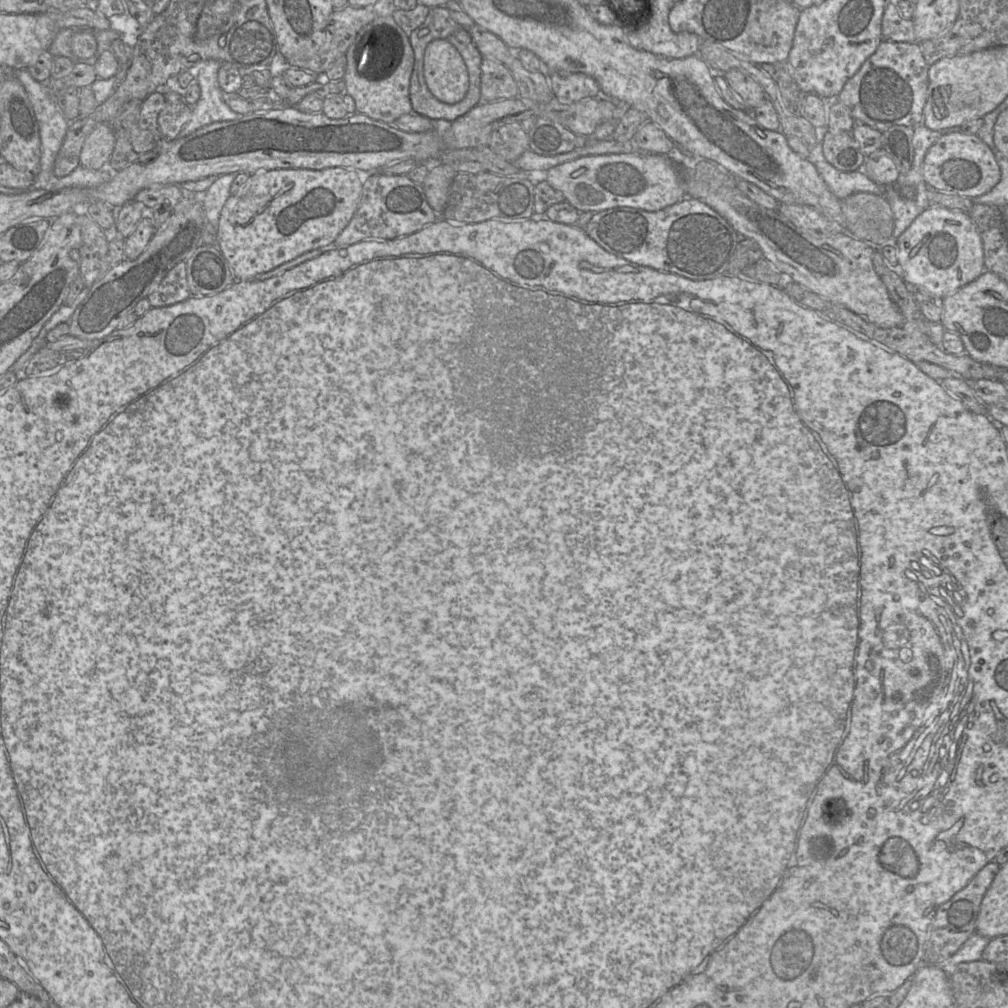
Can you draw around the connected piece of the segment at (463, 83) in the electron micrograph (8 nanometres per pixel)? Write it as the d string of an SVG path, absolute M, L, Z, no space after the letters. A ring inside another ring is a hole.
M436 39L427 45L424 78L431 94L446 104L460 102L469 89L467 66L447 39Z

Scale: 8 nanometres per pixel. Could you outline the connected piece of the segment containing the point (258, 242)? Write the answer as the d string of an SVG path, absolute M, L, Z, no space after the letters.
M343 167L251 174L225 202L217 227L220 251L235 281L250 280L306 252L333 244L359 206L364 175Z

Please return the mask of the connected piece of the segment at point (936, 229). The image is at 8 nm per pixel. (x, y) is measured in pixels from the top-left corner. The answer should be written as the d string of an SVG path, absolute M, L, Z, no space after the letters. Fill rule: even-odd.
M930 206L896 239L901 277L912 290L945 298L977 279L984 271L984 250L978 230L963 211Z

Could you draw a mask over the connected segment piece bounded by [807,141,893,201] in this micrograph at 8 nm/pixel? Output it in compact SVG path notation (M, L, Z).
M817 142L810 150L810 153L807 157L807 159L816 167L818 173L828 186L829 190L840 200L847 198L851 194L859 193L859 192L867 192L872 193L876 195L884 195L884 190L886 188L893 188L893 187L885 187L881 186L877 183L875 183L873 180L871 180L869 177L867 177L862 171L854 171L854 172L843 172L838 169L836 169L834 166L832 166L824 157L823 155L823 148L822 148L822 142Z

